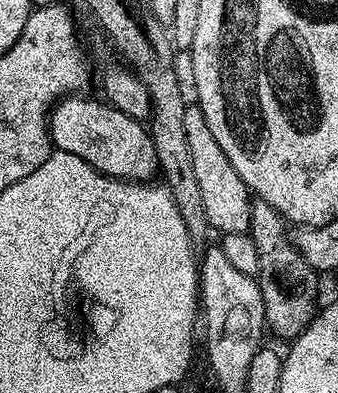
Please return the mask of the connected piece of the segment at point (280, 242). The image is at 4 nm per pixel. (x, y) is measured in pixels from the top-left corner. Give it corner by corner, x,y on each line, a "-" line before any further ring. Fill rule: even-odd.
257,199
253,203
247,234
255,241
255,251
259,253
261,268
257,270
255,278
263,293
265,326
268,334
278,335
286,341
297,339
315,317
315,308
318,306
318,272
314,271
311,265
307,265
303,253
293,243
287,220
271,205
267,205
267,201

